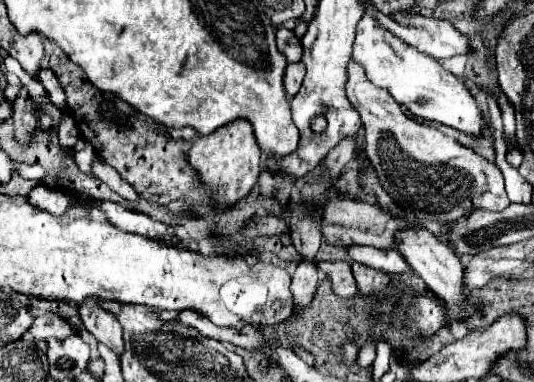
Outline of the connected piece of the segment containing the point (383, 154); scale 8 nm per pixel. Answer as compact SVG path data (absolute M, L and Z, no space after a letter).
M349 62L347 72L347 98L361 114L367 144L365 152L371 158L381 186L389 192L395 204L401 204L405 212L419 220L433 222L459 220L461 216L469 216L473 208L501 212L511 204L505 194L503 174L495 164L441 134L435 126L409 118L389 92L365 80L365 68L359 64Z

